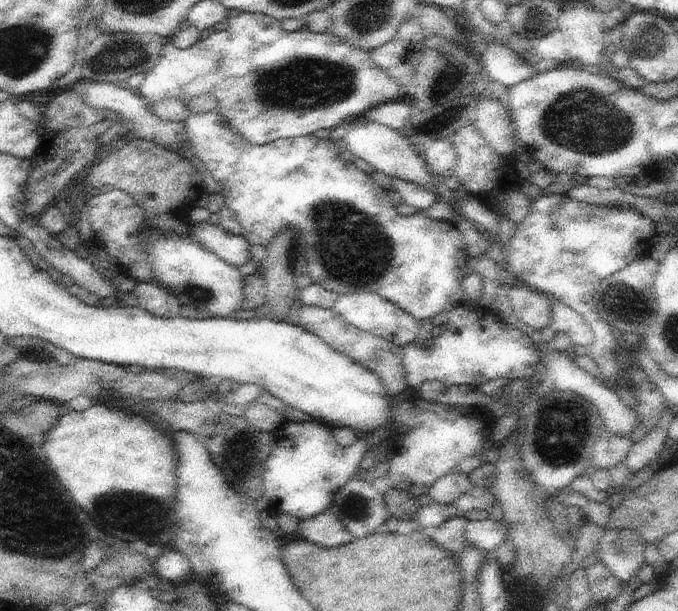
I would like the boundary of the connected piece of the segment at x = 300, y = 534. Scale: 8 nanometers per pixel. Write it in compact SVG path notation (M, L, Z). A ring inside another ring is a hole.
M325 510L323 514L301 522L297 530L297 538L319 544L323 548L337 548L349 536L345 530L347 528L343 526L343 522L331 510Z

